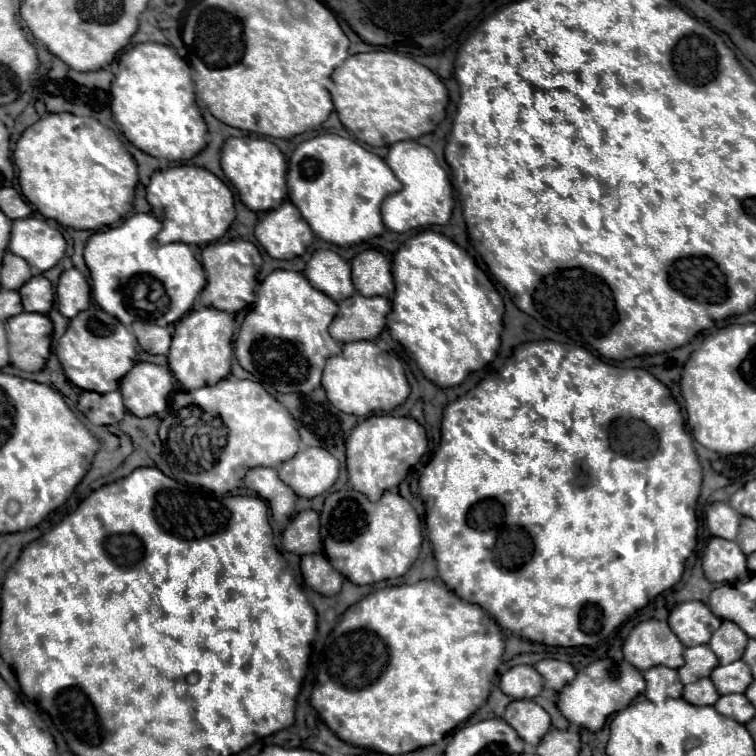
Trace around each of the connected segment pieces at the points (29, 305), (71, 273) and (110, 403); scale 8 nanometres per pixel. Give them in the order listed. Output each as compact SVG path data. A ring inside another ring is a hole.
M35 274L21 290L21 300L25 312L47 314L53 304L53 286L43 274Z
M77 268L65 270L57 284L57 308L65 318L77 316L91 304L91 289Z
M81 392L79 412L87 416L91 424L97 426L111 426L119 424L125 416L125 406L123 406L123 396L121 392L107 392L107 394L97 394L97 392Z

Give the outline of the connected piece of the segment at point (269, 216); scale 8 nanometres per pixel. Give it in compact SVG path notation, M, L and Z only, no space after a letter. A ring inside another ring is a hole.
M289 200L261 216L255 226L255 236L267 254L279 260L301 256L313 242L309 224L305 224L305 218L297 212L297 206Z

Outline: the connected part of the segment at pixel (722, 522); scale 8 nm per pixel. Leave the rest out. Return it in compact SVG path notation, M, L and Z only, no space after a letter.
M713 502L707 508L705 518L707 518L707 528L713 536L735 540L741 516L737 516L737 512L733 512L733 508L727 502Z

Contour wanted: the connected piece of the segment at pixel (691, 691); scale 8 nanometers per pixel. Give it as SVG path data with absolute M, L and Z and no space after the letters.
M701 678L701 680L685 686L683 698L691 704L705 706L705 704L715 704L719 700L719 694L717 694L717 690L709 678Z

